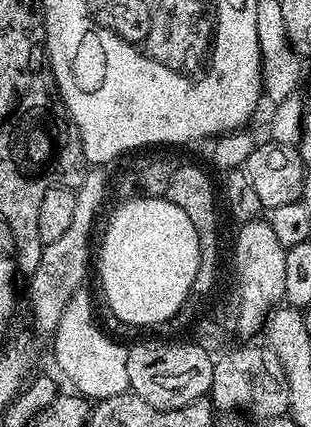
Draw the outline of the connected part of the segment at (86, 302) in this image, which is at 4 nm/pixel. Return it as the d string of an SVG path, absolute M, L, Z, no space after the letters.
M80 290L69 298L69 306L65 306L65 314L61 314L61 322L55 327L55 364L63 371L63 376L72 384L78 395L98 402L105 398L113 398L129 389L129 366L127 365L127 348L117 341L110 340L95 325L95 316L91 313L91 296L87 290Z

